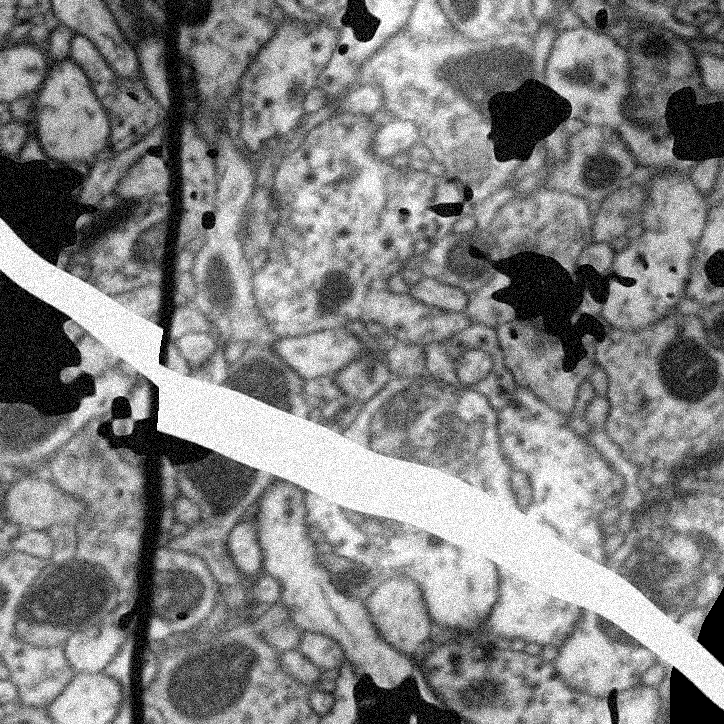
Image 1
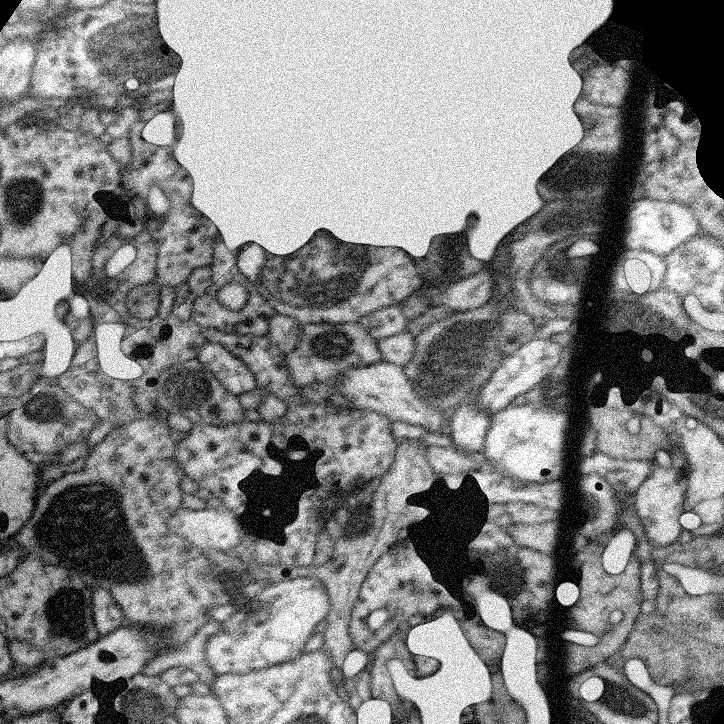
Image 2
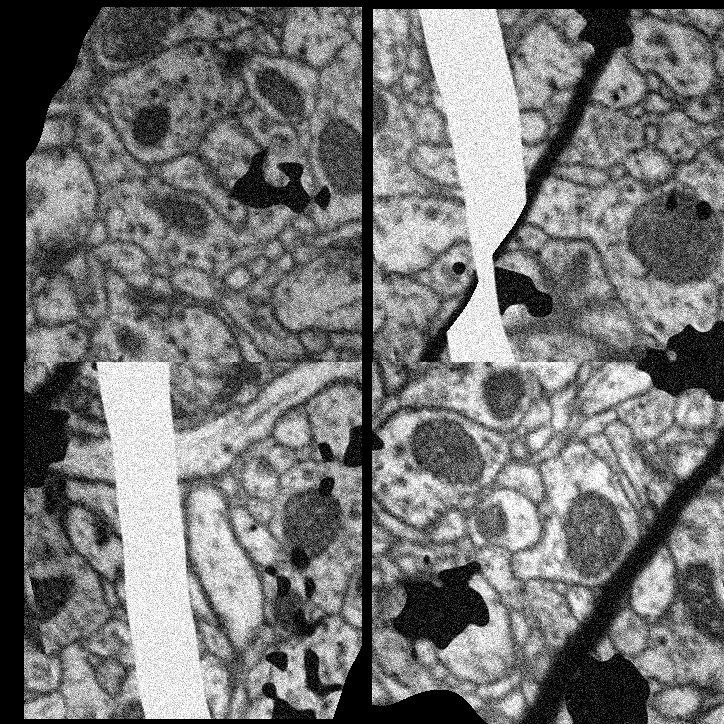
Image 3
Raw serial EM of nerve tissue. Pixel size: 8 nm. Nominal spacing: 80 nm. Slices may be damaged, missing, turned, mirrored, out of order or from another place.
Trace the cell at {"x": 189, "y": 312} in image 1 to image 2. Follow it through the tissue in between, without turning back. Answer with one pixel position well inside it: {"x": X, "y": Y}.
{"x": 445, "y": 460}

